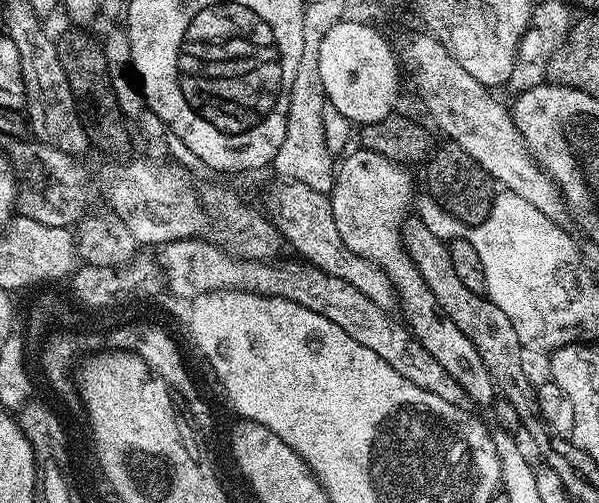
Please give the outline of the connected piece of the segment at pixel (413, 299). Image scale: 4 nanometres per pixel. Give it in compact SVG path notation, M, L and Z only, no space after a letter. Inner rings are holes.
M367 151L359 152L352 153L344 162L339 162L330 194L335 226L338 227L343 243L346 243L346 247L354 255L376 265L389 277L392 281L392 288L398 291L400 296L398 305L404 308L402 321L411 329L418 343L430 355L434 355L435 362L444 367L447 374L456 377L459 386L466 391L467 395L470 395L478 407L491 406L497 400L498 394L496 385L490 379L490 371L486 371L486 363L482 363L482 355L478 355L474 343L470 343L470 339L466 339L466 335L462 335L462 331L458 331L457 325L450 323L448 316L438 307L438 299L434 299L430 287L426 287L426 279L422 279L422 275L418 275L418 267L414 267L410 255L404 249L402 222L409 212L409 210L407 211L408 204L412 201L412 177L407 173L409 170L403 164L396 164L380 154Z

